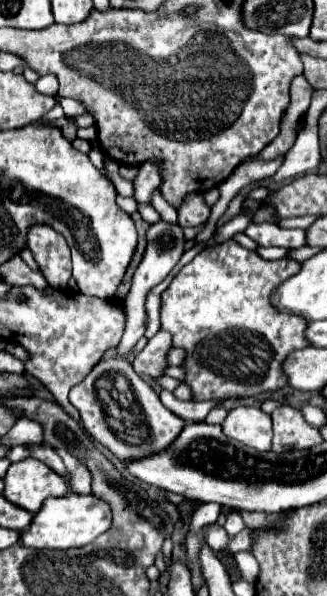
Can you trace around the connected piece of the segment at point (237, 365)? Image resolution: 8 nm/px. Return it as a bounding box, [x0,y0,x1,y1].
[160,239,306,401]

